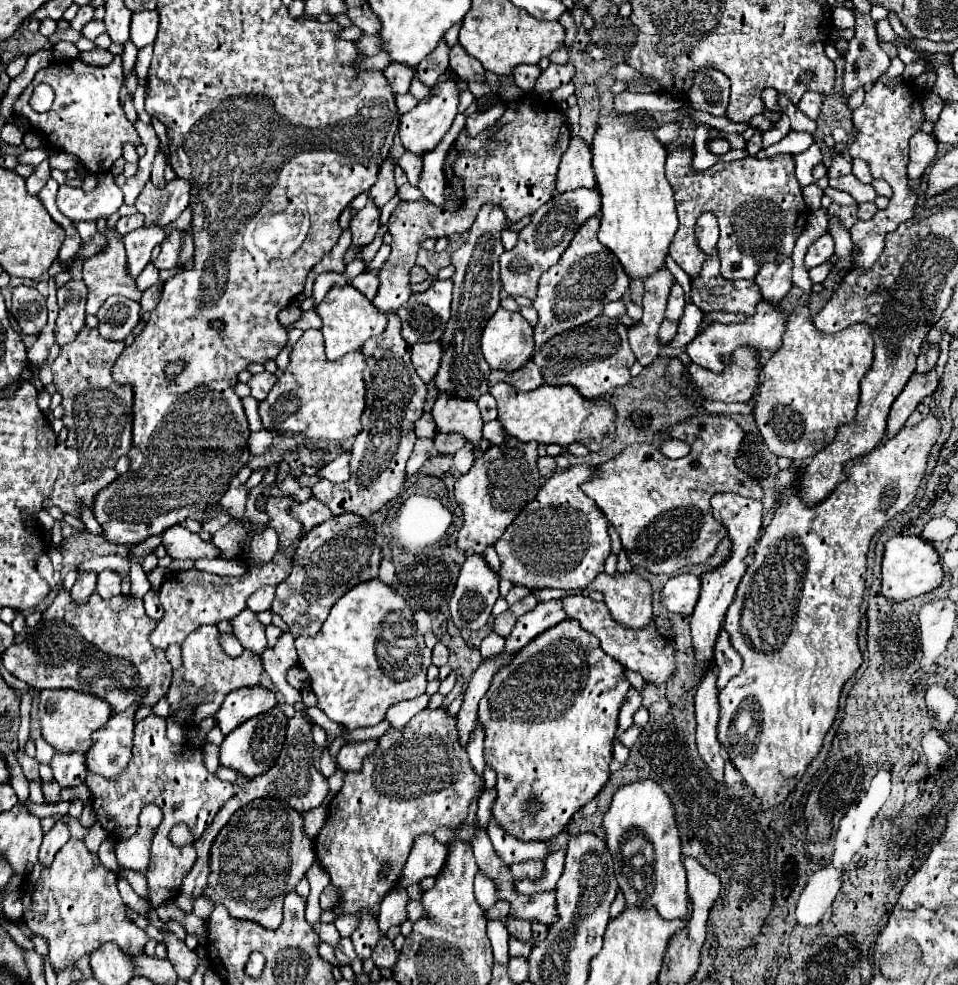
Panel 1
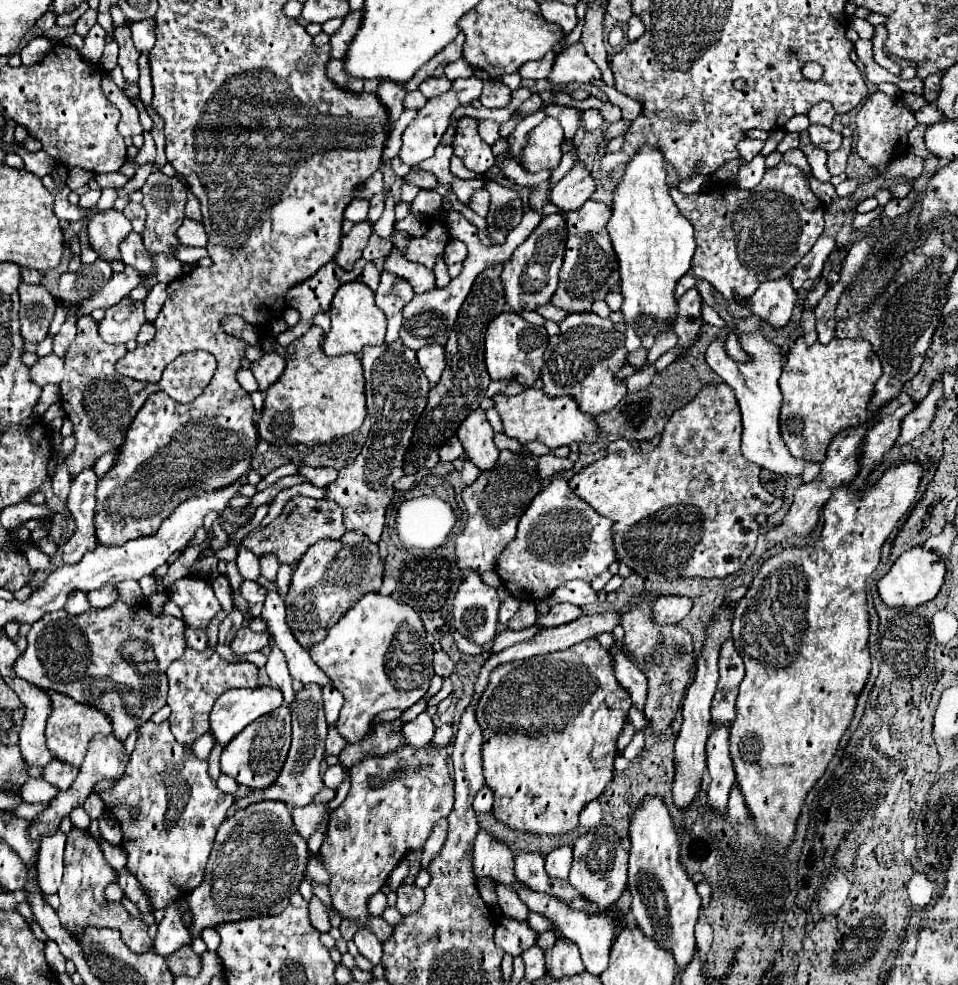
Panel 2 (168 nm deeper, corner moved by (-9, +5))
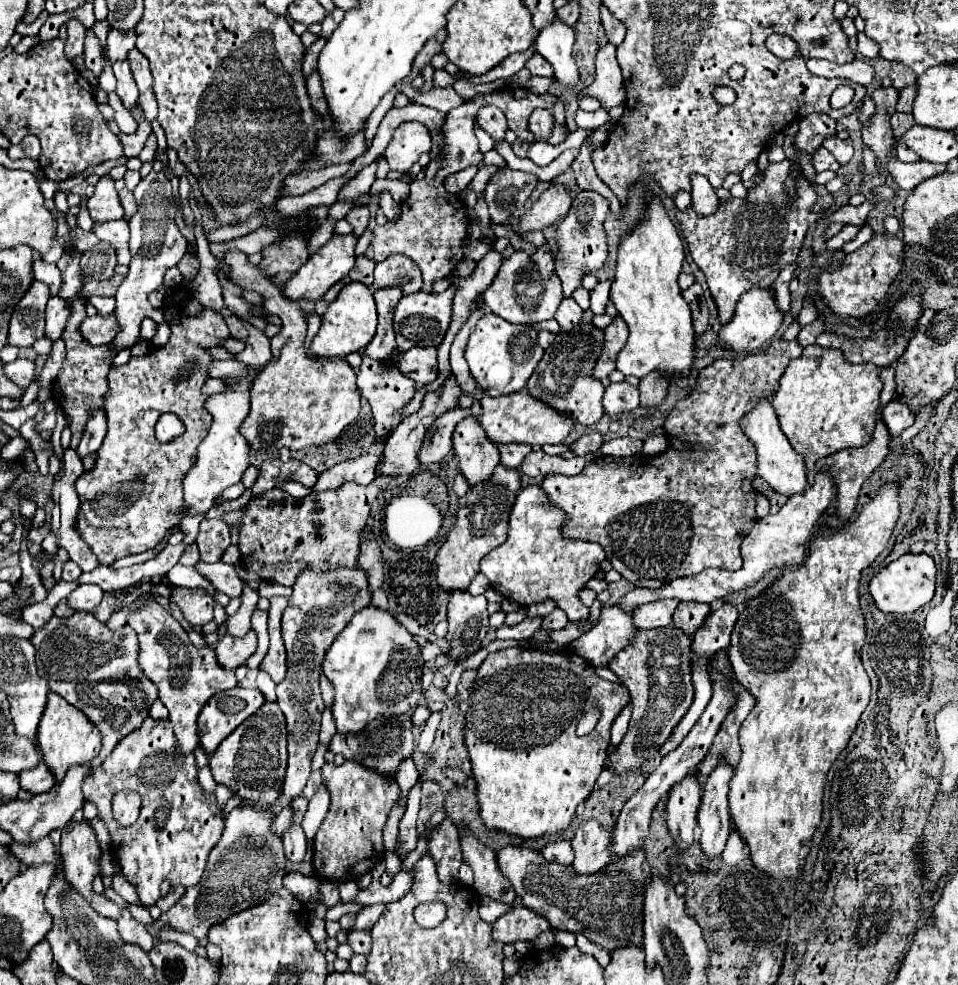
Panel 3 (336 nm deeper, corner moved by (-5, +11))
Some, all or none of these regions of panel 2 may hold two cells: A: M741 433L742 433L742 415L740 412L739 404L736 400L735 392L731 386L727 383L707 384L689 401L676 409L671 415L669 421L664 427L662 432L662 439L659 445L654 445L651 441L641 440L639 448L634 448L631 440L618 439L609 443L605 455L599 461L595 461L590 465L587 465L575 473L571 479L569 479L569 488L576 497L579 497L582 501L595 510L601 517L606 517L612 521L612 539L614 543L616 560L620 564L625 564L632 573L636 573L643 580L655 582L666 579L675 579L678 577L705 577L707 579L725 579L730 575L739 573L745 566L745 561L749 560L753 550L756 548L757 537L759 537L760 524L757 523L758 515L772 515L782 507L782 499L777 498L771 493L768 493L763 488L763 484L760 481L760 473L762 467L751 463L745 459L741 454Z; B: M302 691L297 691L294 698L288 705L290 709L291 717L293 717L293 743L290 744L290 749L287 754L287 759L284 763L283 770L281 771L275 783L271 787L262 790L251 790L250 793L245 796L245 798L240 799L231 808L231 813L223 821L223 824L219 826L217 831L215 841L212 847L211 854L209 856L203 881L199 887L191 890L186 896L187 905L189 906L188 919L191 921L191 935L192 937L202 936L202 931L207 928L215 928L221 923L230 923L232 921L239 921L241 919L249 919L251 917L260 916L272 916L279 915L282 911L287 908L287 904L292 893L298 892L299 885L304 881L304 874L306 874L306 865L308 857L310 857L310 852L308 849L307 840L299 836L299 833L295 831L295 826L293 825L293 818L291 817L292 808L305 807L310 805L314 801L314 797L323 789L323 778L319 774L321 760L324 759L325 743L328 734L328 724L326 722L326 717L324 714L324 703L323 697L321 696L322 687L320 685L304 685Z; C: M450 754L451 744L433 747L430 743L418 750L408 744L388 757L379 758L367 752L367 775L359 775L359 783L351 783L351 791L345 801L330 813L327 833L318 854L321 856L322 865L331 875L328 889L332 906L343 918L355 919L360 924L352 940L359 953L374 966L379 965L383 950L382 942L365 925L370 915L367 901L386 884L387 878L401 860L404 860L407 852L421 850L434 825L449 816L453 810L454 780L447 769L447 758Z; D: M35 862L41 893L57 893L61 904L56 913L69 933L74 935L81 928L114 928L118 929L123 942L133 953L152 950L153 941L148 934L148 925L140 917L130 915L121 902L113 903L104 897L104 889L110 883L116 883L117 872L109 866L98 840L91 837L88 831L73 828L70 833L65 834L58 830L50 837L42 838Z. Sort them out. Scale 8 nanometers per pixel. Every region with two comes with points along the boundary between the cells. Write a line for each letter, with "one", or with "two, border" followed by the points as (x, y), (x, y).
A: one
B: two, border (292, 807), (278, 800), (264, 799), (231, 811)
C: one
D: two, border (67, 834), (63, 848), (63, 871), (57, 893)

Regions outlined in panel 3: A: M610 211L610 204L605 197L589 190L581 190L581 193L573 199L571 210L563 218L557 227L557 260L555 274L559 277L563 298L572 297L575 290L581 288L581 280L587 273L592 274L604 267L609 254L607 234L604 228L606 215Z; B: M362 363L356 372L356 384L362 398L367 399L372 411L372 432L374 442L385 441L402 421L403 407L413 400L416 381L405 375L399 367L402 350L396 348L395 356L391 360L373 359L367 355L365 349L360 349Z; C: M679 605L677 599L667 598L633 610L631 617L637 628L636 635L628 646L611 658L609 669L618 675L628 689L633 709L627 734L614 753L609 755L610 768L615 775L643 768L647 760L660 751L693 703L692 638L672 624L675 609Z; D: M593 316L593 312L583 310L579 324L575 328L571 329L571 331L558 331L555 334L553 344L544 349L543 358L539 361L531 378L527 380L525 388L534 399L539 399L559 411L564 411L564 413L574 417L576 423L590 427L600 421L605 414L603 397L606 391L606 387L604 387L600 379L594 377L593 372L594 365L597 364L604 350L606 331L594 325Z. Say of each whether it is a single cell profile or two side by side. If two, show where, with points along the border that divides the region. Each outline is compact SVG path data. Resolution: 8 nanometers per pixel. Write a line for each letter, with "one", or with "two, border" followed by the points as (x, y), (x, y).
A: one
B: one
C: two, border (672, 624), (648, 629), (637, 629)
D: one

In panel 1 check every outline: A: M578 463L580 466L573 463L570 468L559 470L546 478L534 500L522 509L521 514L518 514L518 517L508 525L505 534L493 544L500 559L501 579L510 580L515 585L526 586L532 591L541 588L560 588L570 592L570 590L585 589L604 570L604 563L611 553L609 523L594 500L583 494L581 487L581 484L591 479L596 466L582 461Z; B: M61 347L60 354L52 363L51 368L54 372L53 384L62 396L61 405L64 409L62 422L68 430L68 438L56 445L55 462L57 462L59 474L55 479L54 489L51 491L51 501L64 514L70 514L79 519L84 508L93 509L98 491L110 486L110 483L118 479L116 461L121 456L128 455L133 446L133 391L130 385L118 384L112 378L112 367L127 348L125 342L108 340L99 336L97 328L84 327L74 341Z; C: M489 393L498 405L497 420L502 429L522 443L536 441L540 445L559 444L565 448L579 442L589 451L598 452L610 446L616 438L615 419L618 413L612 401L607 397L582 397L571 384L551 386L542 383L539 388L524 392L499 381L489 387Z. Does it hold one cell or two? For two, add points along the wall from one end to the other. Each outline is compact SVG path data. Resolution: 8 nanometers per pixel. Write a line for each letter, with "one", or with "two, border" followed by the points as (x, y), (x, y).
A: one
B: one
C: one

